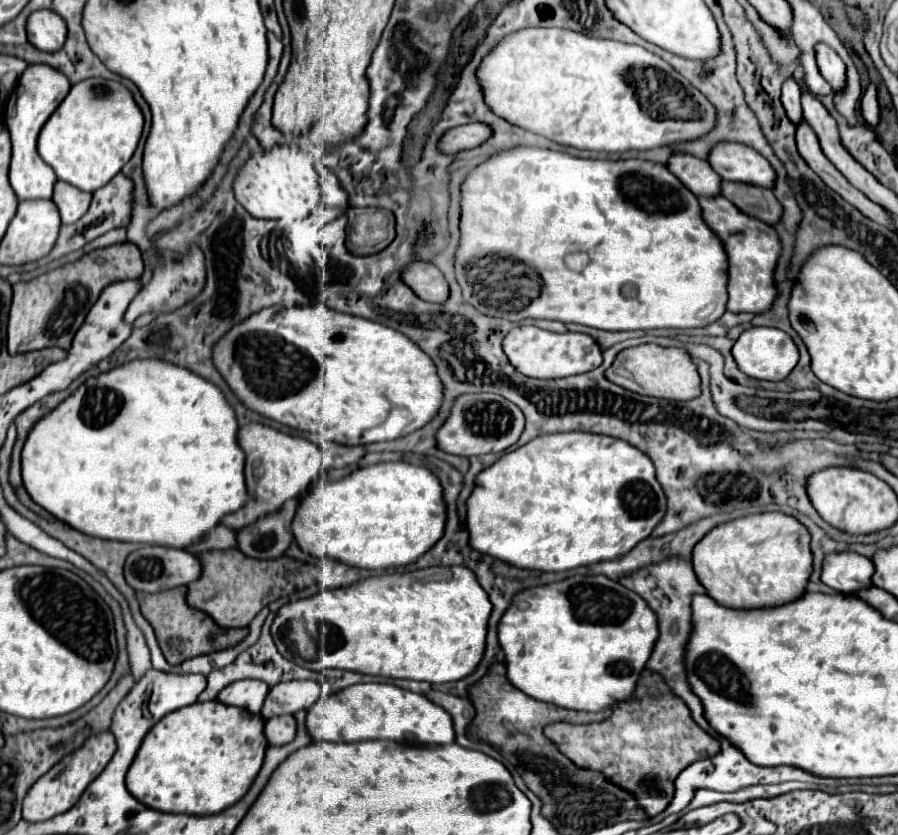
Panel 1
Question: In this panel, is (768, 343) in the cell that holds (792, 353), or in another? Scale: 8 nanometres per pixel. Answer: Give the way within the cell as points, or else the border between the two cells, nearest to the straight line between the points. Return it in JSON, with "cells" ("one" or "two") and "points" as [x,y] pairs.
{"cells":"one","points":[[777,360]]}

